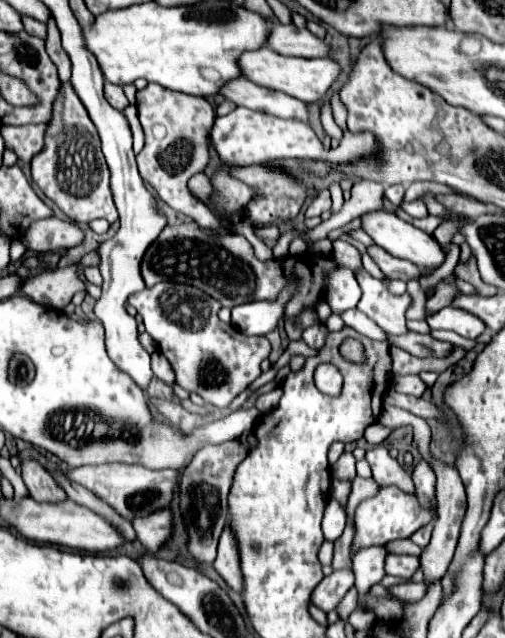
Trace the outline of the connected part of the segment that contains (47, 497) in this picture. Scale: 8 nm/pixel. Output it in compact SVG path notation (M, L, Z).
M23 461L21 465L23 481L29 489L29 495L39 503L61 503L67 499L65 491L53 481L45 467L37 461Z

